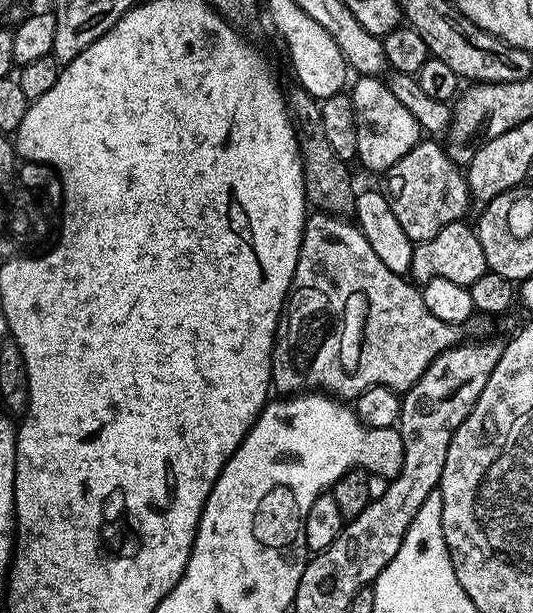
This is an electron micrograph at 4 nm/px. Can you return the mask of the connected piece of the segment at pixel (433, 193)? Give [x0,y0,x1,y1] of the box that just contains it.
[381,138,473,242]

